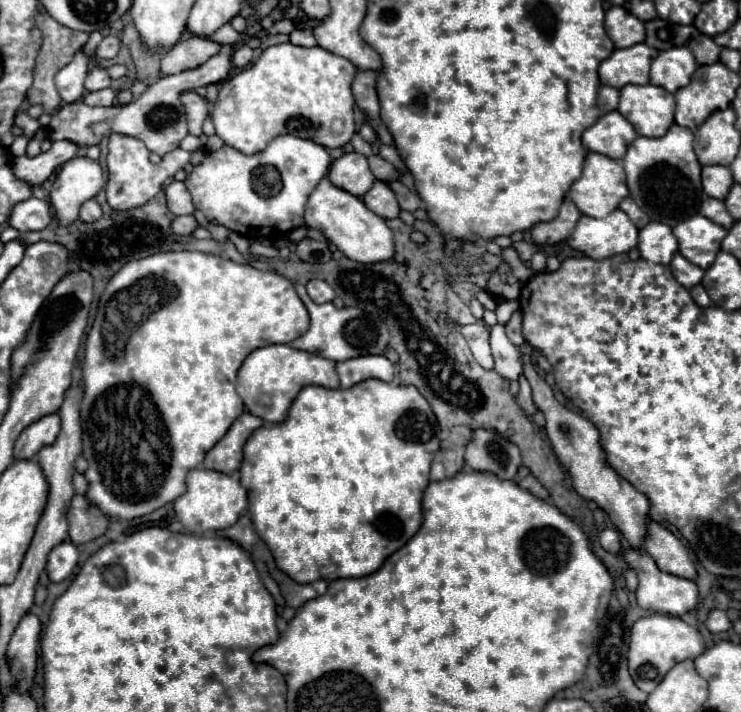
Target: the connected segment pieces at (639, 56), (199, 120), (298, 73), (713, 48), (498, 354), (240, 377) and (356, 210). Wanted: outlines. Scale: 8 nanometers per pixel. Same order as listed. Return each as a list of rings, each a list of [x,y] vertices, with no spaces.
[[[635,44],[631,48],[617,48],[609,58],[599,64],[601,84],[623,88],[625,84],[647,84],[649,66],[659,52],[647,44]]]
[[[183,92],[179,100],[185,106],[185,118],[187,118],[189,134],[201,134],[203,120],[209,116],[207,100],[203,96],[199,96],[197,92]]]
[[[289,42],[271,46],[263,50],[259,60],[247,68],[243,68],[239,74],[229,78],[221,84],[217,102],[213,104],[211,120],[215,124],[217,136],[223,140],[223,144],[251,156],[261,152],[275,136],[289,134],[297,138],[313,140],[325,148],[341,148],[345,146],[353,132],[355,132],[355,118],[353,118],[353,94],[351,94],[351,82],[357,74],[357,68],[345,60],[343,56],[331,54],[325,48],[303,48],[293,46]]]
[[[697,36],[697,40],[689,42],[689,50],[693,52],[697,64],[715,64],[721,54],[721,46],[713,44],[713,38],[709,36]]]
[[[501,324],[491,328],[491,354],[495,362],[495,372],[507,380],[517,380],[523,374],[523,366],[519,362],[517,348],[509,342],[505,327]]]
[[[273,344],[253,350],[243,360],[237,374],[237,392],[243,398],[245,408],[253,416],[259,416],[269,424],[281,422],[285,418],[289,404],[295,400],[297,392],[307,384],[331,384],[331,388],[339,388],[335,362],[319,354],[295,350],[289,344]]]
[[[323,178],[317,184],[317,188],[311,192],[307,200],[305,224],[309,228],[319,230],[349,260],[363,262],[363,264],[375,264],[375,262],[389,262],[395,254],[393,232],[387,228],[385,220],[379,218],[375,212],[369,212],[369,208],[365,208],[361,198],[333,186],[327,178]]]

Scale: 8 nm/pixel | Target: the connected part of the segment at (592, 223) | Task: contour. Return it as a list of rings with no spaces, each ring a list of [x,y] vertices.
[[[617,208],[605,218],[581,216],[569,238],[569,246],[589,258],[601,260],[629,252],[637,246],[637,236],[639,230],[635,224],[623,210]]]

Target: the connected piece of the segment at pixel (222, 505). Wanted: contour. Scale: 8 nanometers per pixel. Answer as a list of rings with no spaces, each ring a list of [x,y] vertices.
[[[195,468],[187,474],[187,490],[179,498],[173,500],[173,510],[177,520],[189,530],[191,534],[201,534],[205,530],[221,530],[229,528],[237,522],[239,514],[247,508],[247,492],[241,486],[241,482],[233,476]]]

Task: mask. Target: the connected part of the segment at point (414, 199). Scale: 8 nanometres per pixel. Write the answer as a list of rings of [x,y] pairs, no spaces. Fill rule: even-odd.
[[[393,180],[393,182],[387,182],[387,186],[395,192],[395,196],[397,196],[397,202],[399,202],[399,206],[403,208],[403,210],[409,210],[409,212],[413,212],[413,210],[417,210],[419,208],[419,204],[421,204],[421,198],[413,192],[413,190],[409,190],[403,182],[399,182],[399,180]]]

